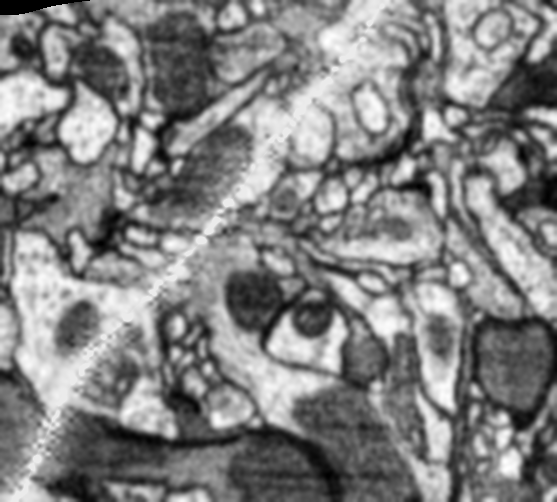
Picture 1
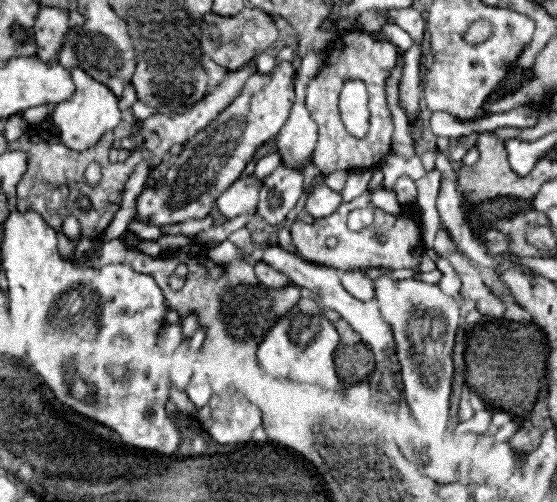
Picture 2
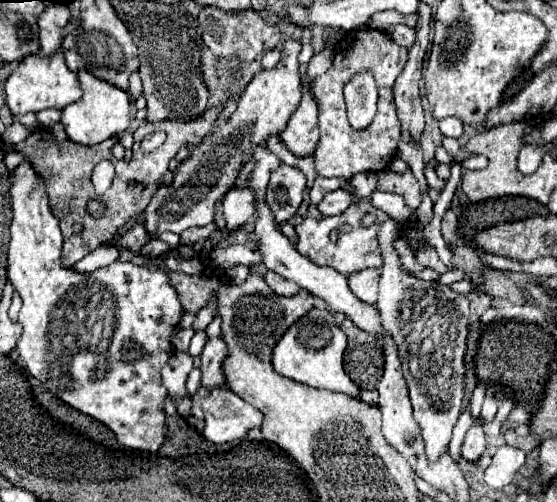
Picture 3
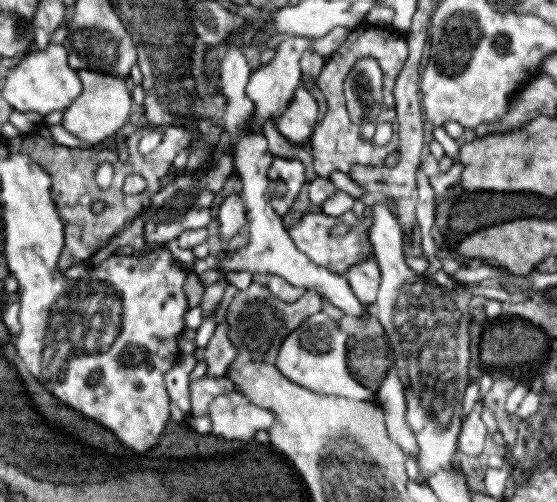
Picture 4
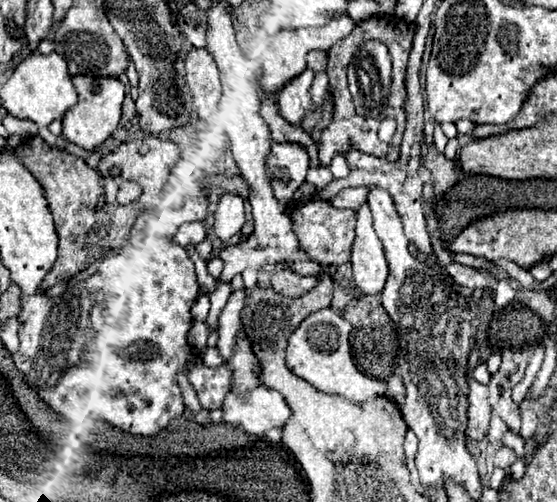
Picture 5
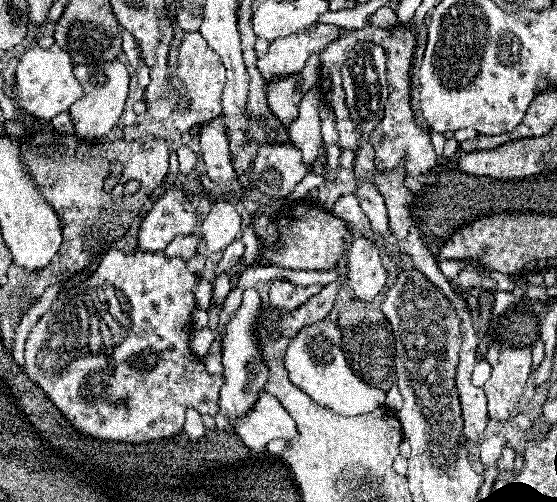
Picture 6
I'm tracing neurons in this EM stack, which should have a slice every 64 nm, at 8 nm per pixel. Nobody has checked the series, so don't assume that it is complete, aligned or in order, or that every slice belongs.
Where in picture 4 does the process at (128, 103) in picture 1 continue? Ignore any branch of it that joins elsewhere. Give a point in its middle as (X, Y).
(97, 41)

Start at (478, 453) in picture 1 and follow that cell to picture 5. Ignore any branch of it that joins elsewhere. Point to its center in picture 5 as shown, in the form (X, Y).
(479, 405)

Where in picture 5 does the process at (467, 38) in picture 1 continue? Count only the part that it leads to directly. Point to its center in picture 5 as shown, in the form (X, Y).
(486, 58)

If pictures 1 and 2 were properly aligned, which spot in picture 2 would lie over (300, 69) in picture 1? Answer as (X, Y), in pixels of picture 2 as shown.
(296, 56)

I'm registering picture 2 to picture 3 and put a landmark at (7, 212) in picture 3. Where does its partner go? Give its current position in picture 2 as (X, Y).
(0, 209)

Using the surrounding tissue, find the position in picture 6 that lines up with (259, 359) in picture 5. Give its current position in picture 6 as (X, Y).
(254, 367)

